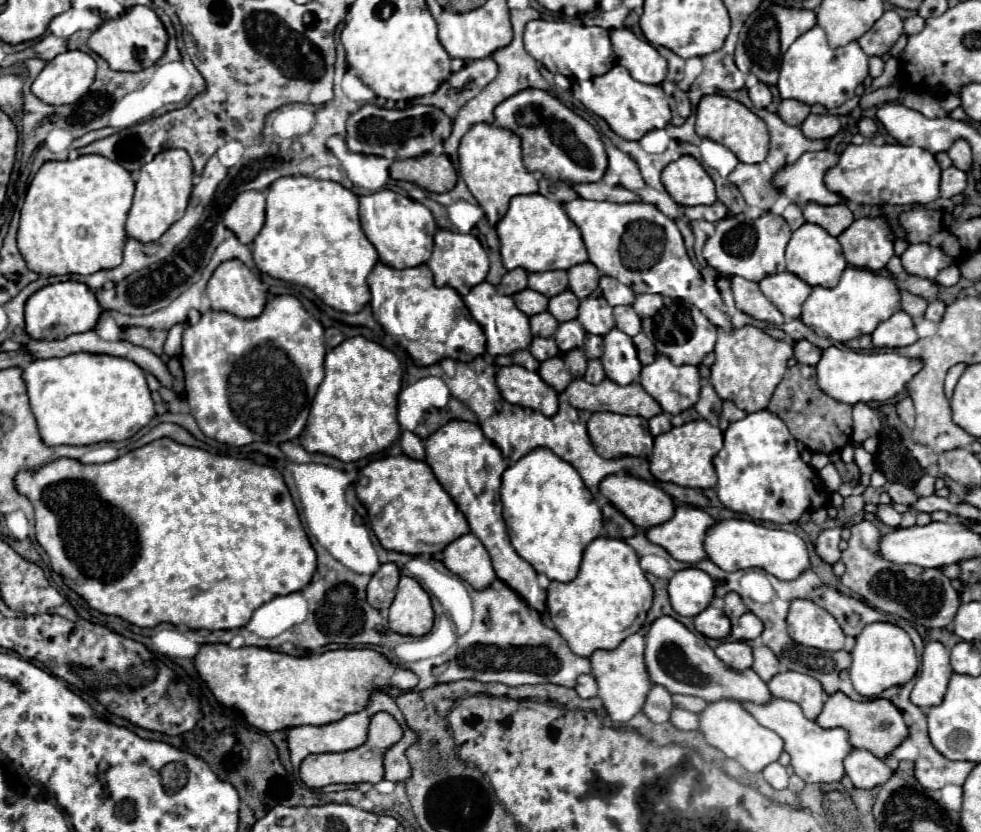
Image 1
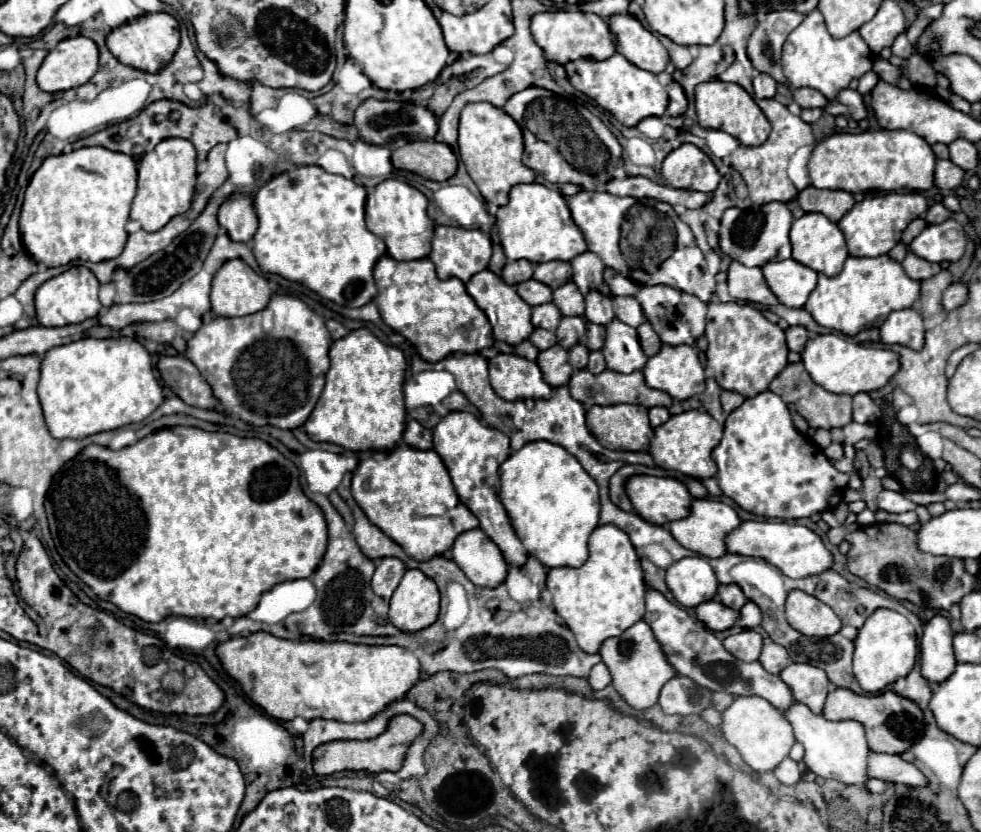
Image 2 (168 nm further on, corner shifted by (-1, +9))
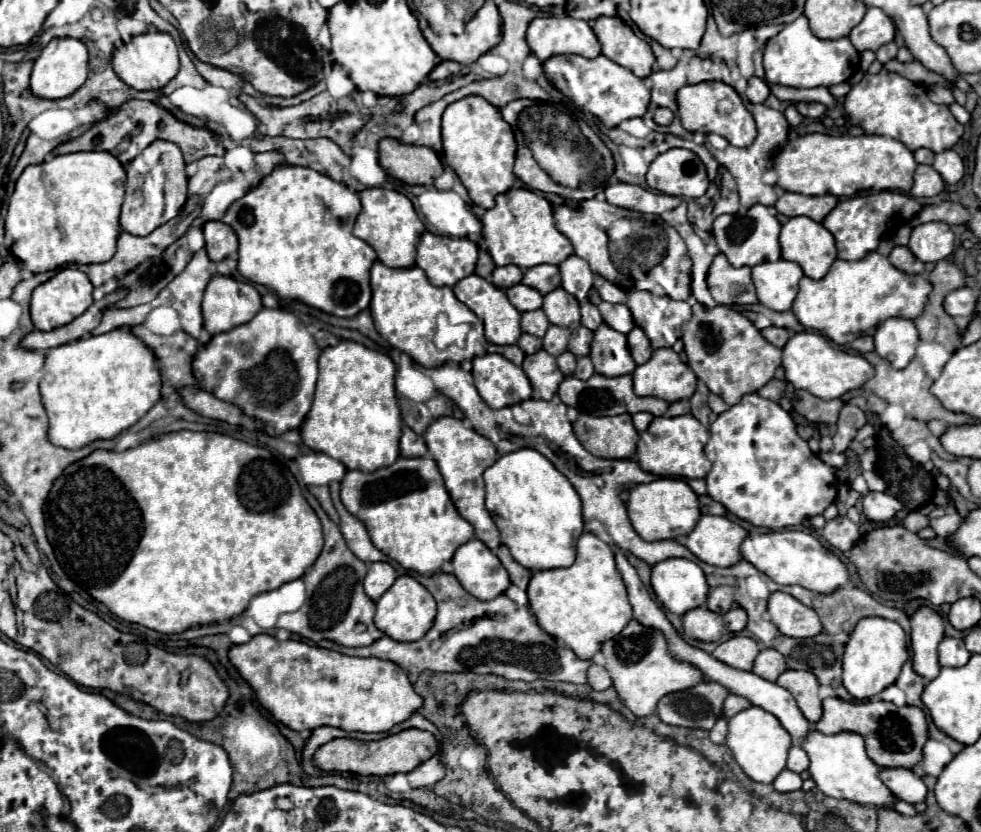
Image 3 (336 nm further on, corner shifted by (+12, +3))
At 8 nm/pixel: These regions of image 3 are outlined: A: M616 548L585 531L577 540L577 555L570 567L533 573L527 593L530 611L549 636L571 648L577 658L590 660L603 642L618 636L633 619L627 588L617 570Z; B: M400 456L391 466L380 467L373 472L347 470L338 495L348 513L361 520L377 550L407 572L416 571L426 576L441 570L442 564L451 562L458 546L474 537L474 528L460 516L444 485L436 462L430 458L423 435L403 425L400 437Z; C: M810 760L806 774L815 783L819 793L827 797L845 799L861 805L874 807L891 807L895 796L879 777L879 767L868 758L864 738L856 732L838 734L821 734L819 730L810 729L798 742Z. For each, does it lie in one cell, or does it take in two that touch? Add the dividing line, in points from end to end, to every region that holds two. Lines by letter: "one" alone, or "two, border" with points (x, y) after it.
A: one
B: two, border (428, 455), (420, 457), (400, 456)
C: one

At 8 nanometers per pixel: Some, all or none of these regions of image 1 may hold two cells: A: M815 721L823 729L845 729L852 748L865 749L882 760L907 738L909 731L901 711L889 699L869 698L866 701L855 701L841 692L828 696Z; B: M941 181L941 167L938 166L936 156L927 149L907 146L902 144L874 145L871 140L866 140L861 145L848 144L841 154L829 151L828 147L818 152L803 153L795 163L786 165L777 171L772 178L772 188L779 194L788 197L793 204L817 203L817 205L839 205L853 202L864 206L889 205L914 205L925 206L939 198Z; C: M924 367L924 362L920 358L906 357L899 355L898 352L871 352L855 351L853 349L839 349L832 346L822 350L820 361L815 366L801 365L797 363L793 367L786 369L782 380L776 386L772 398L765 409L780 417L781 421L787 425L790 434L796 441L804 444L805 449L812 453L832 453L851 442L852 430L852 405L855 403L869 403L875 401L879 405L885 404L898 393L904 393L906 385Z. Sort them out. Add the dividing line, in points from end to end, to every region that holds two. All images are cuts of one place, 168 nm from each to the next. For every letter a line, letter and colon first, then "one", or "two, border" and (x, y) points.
A: one
B: two, border (840, 155), (834, 166), (823, 176), (823, 182), (831, 190), (839, 192), (848, 202)
C: two, border (815, 365), (817, 385), (833, 398), (842, 402), (848, 402), (851, 405)

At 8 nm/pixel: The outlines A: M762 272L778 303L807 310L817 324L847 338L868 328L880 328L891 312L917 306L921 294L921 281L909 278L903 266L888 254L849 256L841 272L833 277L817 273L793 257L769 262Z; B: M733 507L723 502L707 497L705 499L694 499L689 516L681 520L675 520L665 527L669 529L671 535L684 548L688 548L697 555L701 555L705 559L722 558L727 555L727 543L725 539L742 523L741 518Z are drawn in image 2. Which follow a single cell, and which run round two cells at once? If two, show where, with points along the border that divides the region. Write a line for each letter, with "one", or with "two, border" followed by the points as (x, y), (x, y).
A: two, border (818, 273), (814, 288), (808, 294), (803, 307)
B: one

